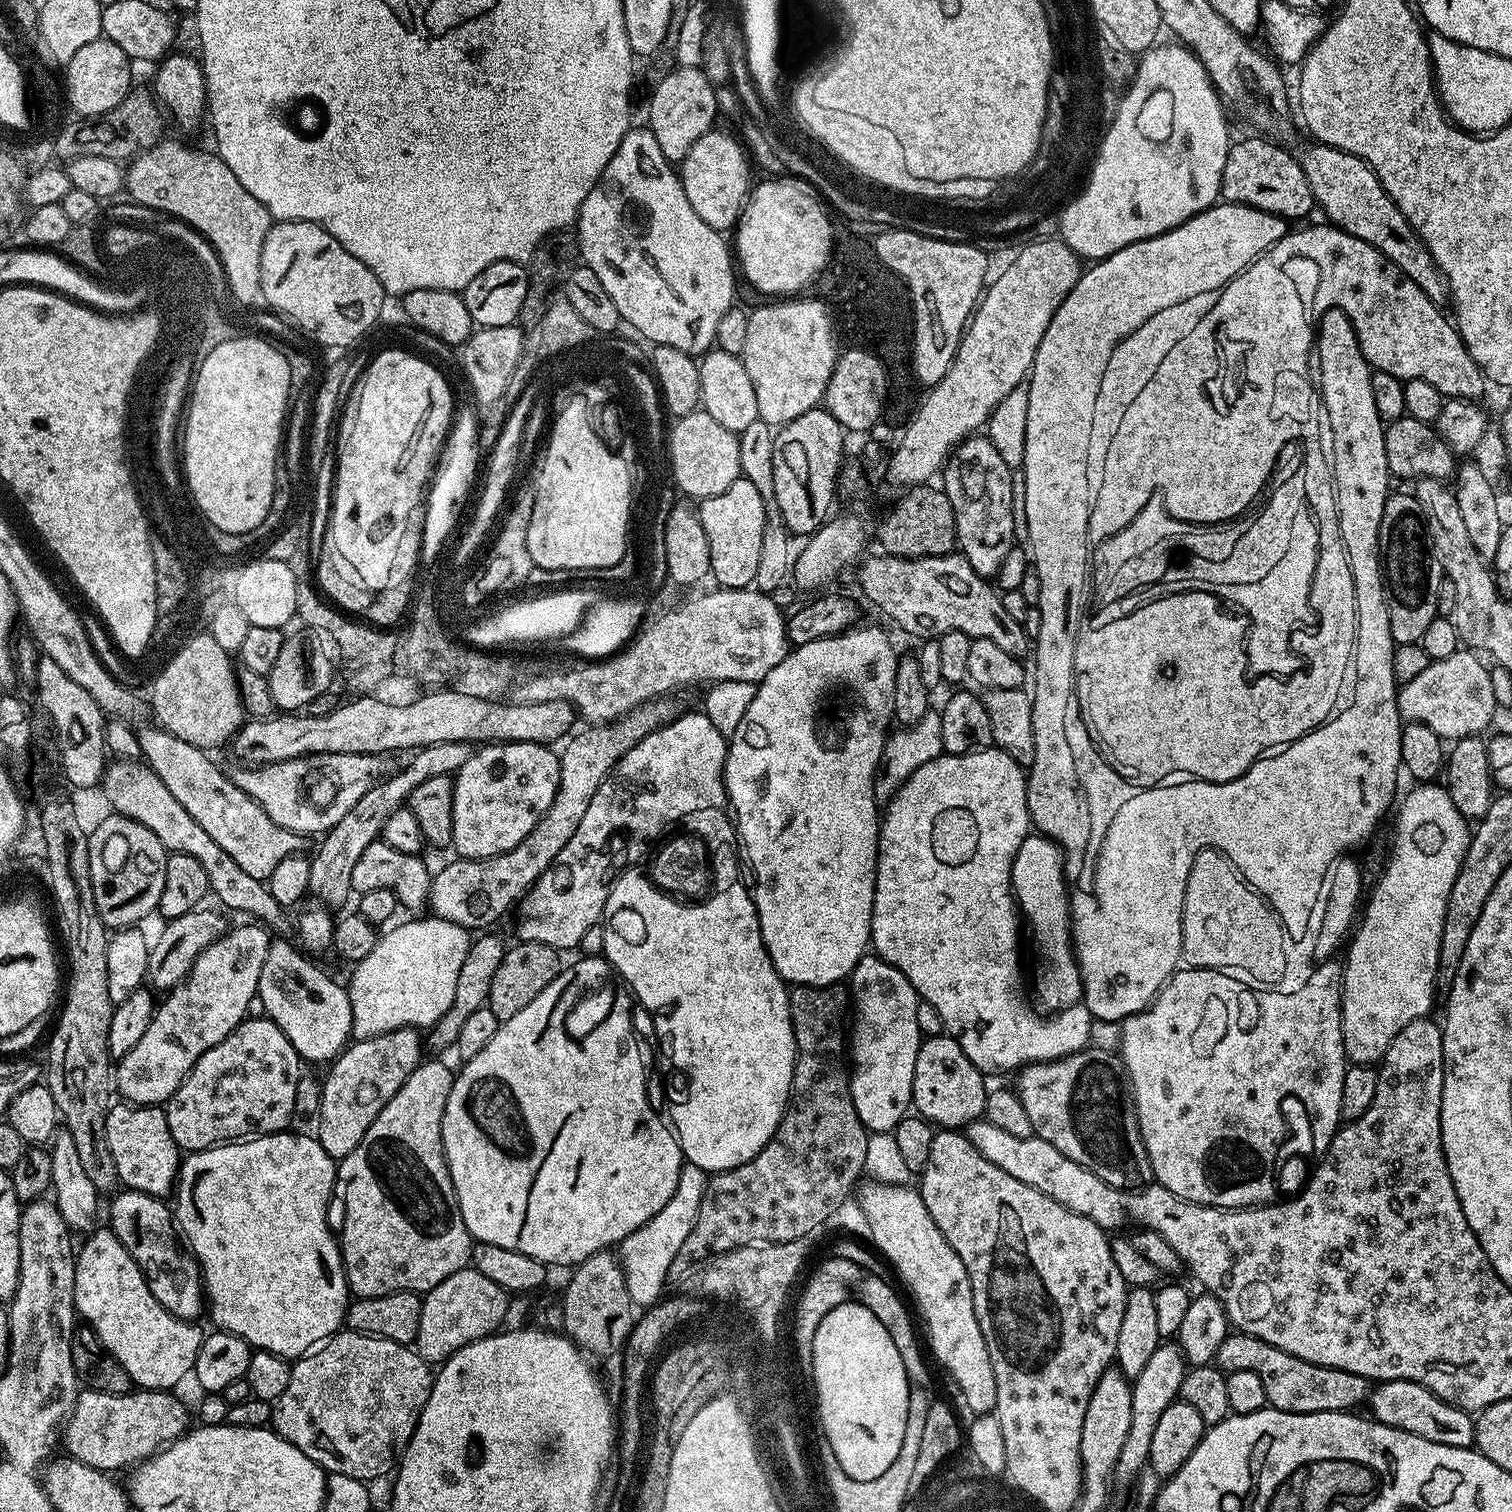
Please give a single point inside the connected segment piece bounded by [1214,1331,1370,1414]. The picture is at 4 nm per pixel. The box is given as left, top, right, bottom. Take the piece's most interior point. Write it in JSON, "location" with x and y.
{"location":[1292,1385]}

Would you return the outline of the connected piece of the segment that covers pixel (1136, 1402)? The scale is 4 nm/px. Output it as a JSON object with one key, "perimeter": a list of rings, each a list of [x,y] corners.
{"perimeter":[[[1161,1342],[1154,1350],[1154,1354],[1147,1359],[1142,1372],[1131,1381],[1130,1430],[1126,1433],[1126,1442],[1122,1445],[1122,1454],[1118,1454],[1118,1462],[1112,1475],[1115,1487],[1131,1489],[1136,1483],[1136,1477],[1148,1464],[1150,1442],[1154,1439],[1154,1430],[1158,1427],[1166,1406],[1176,1403],[1185,1371],[1186,1361],[1179,1344]]]}

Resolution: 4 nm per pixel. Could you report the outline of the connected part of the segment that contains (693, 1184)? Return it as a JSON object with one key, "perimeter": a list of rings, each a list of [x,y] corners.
{"perimeter":[[[685,1163],[679,1174],[678,1190],[673,1198],[670,1198],[654,1218],[650,1218],[649,1222],[628,1235],[618,1246],[618,1258],[623,1266],[626,1286],[635,1307],[649,1308],[663,1297],[662,1290],[667,1285],[670,1263],[693,1229],[707,1177],[708,1174],[700,1167]]]}

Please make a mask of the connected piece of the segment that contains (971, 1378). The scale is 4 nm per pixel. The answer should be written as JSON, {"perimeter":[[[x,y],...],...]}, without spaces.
{"perimeter":[[[873,1179],[867,1183],[859,1185],[858,1201],[870,1222],[871,1243],[876,1243],[877,1250],[896,1267],[897,1274],[912,1291],[928,1327],[932,1352],[956,1383],[965,1406],[973,1408],[976,1414],[991,1413],[996,1407],[998,1382],[994,1382],[994,1366],[986,1350],[986,1338],[982,1338],[974,1314],[972,1287],[962,1258],[954,1254],[942,1230],[934,1226],[934,1218],[930,1218],[930,1210],[926,1210],[926,1202],[922,1202],[915,1187],[889,1186]]]}

